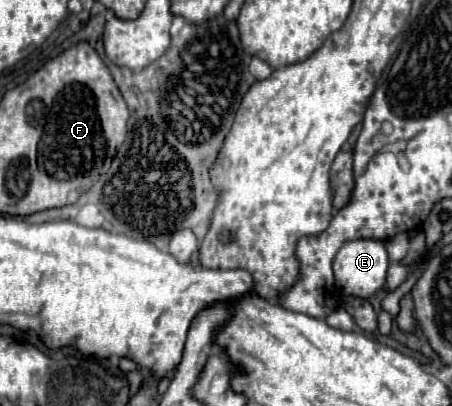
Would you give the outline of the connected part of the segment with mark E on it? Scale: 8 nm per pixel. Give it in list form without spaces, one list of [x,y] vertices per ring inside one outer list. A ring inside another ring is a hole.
[[[353,239],[353,241],[347,241],[339,249],[339,253],[337,253],[335,261],[333,261],[335,283],[337,283],[337,287],[345,295],[367,299],[367,297],[375,295],[385,285],[387,267],[389,267],[389,257],[387,257],[383,241],[375,241],[375,239]]]

